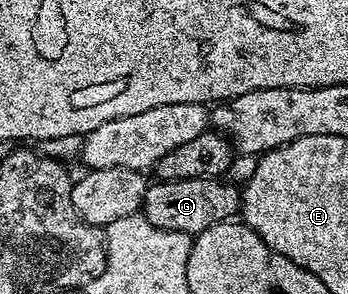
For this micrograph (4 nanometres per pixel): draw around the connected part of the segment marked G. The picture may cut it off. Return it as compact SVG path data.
M185 178L184 180L159 180L148 183L143 199L141 215L153 222L161 230L188 232L192 238L200 232L209 230L214 224L226 224L241 212L241 192L234 183L223 178L202 180Z

